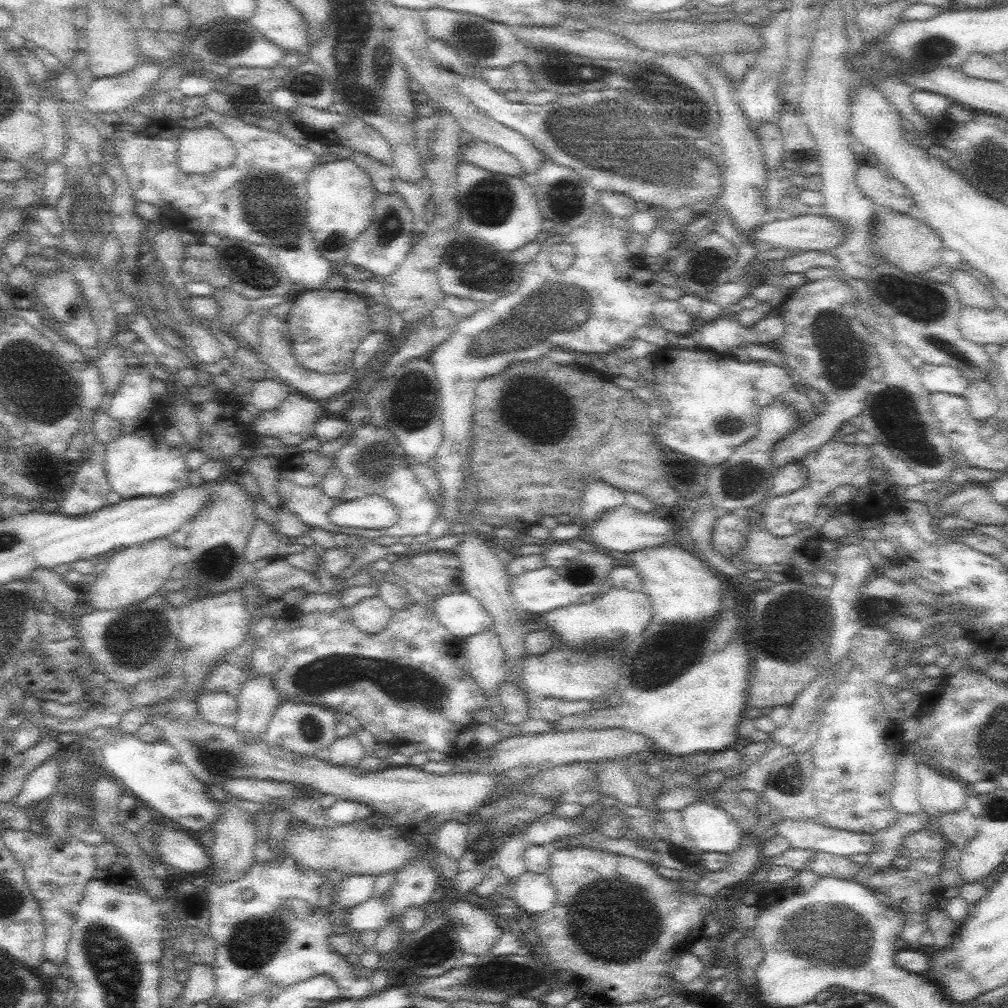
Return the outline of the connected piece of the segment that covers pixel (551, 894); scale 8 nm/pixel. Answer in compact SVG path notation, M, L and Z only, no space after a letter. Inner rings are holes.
M528 871L505 891L527 914L540 914L556 905L556 889L548 873Z

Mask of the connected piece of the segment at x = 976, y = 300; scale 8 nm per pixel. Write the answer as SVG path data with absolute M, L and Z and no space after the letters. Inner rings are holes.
M953 267L949 269L951 270L951 285L956 288L962 307L970 306L989 310L997 308L997 301L990 288L984 285L983 280L977 280L968 273L968 270L953 271Z

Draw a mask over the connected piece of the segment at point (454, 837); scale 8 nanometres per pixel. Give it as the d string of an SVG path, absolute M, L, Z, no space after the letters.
M460 821L445 822L437 832L437 840L435 848L441 850L442 854L460 860L467 847L467 836L469 833L469 826Z

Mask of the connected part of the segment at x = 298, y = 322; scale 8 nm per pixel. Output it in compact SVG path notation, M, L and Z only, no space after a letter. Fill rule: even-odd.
M314 289L298 294L287 314L287 335L295 359L312 372L338 374L353 368L353 354L372 330L364 296L348 290Z

